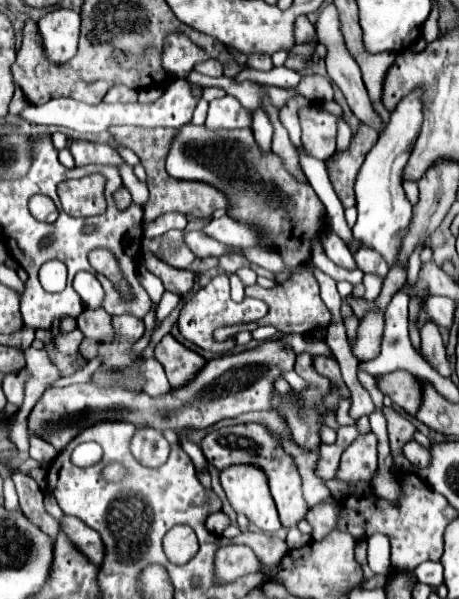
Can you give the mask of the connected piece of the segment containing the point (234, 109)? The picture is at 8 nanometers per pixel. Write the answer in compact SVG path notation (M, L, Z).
M224 96L210 102L206 128L208 130L232 130L250 126L250 114L234 96Z

